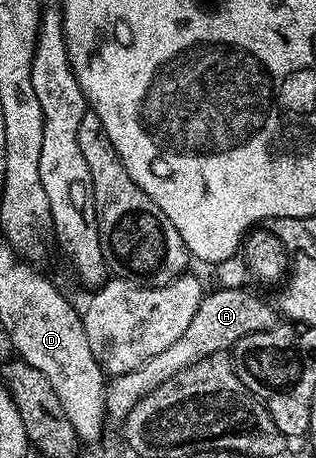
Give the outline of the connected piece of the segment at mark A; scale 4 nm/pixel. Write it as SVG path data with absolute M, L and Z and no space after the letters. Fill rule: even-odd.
M218 287L217 292L202 295L199 310L195 310L195 318L191 318L191 326L163 350L163 354L155 354L143 366L139 366L133 372L128 372L122 376L112 377L108 381L105 389L105 411L110 421L124 421L127 414L151 390L163 386L163 382L172 380L175 374L179 374L192 364L205 360L213 356L216 352L225 352L232 349L234 344L239 342L239 338L247 338L247 334L256 332L266 332L278 327L279 312L265 300L260 300L257 296L245 292L244 287L223 288Z

